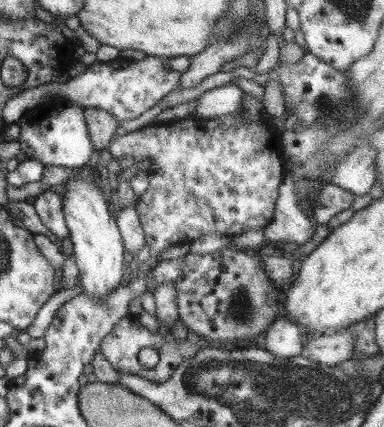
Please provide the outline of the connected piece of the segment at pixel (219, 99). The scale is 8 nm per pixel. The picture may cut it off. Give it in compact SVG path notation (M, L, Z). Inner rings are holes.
M231 83L204 91L195 98L194 118L211 119L242 109L242 91Z

